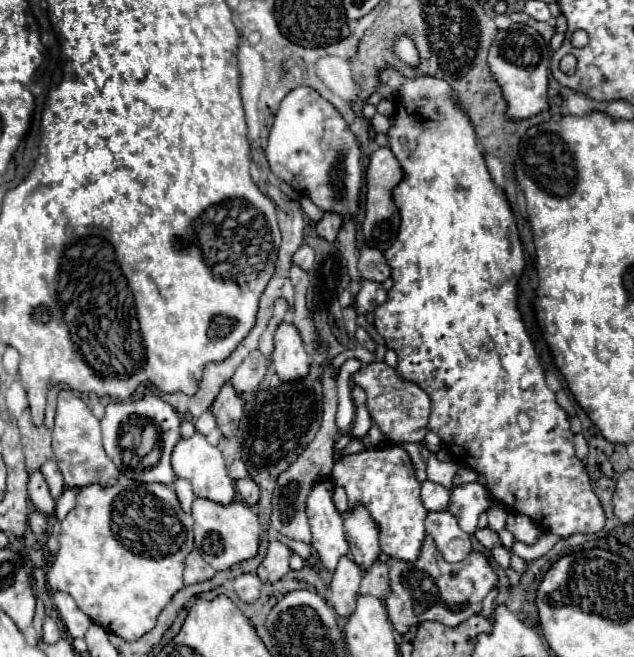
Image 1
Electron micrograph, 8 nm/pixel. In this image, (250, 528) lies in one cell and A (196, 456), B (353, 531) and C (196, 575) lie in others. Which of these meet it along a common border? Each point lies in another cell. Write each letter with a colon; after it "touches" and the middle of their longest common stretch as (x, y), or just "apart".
A: touches (216, 501)
B: apart
C: touches (205, 559)

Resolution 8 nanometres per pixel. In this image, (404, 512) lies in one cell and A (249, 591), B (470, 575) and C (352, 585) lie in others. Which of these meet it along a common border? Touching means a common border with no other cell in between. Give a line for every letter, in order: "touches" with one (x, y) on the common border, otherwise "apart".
A: apart
B: touches (415, 558)
C: apart

